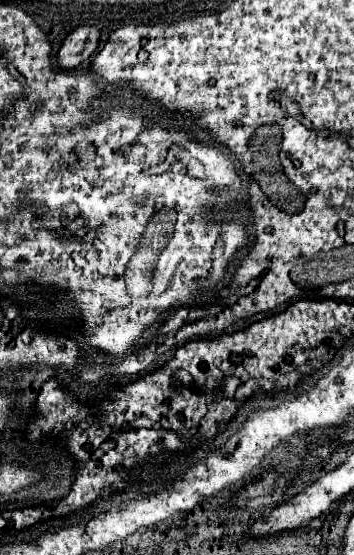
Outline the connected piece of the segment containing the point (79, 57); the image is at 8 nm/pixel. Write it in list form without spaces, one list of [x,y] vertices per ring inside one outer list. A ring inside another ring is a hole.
[[[81,24],[77,26],[65,40],[57,54],[57,62],[61,68],[75,68],[91,58],[99,44],[99,28]]]

